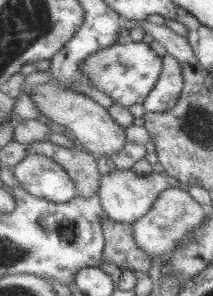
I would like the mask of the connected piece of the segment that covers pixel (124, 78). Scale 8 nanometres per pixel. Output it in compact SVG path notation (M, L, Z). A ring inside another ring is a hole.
M128 41L107 46L91 54L81 64L81 71L88 76L87 83L96 87L98 92L105 93L114 103L124 107L134 104L143 105L148 96L155 90L163 73L163 56L158 56L150 43Z

